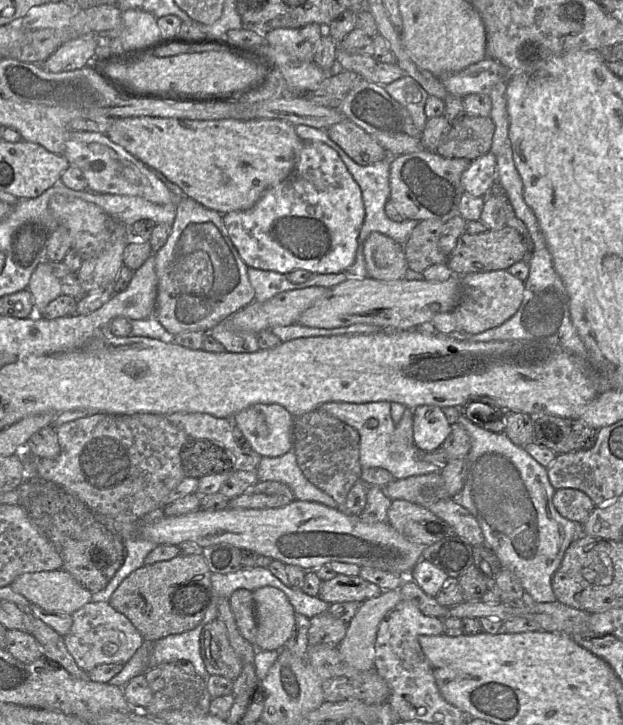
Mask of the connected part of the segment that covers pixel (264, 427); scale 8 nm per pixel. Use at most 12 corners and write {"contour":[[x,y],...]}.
{"contour":[[279,404],[232,417],[251,449],[279,457],[293,446],[295,417]]}

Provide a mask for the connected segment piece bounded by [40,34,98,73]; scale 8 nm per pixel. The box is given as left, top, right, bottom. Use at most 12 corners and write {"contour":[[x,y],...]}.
{"contour":[[86,34],[60,46],[40,65],[60,73],[82,68],[98,38]]}

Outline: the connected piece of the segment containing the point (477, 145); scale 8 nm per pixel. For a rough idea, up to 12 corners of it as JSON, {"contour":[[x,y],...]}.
{"contour":[[465,115],[436,149],[473,161],[492,146],[490,116]]}

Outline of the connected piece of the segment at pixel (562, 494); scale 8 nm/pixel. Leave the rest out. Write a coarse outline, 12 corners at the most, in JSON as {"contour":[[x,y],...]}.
{"contour":[[556,490],[553,505],[582,524],[596,507],[582,491]]}

